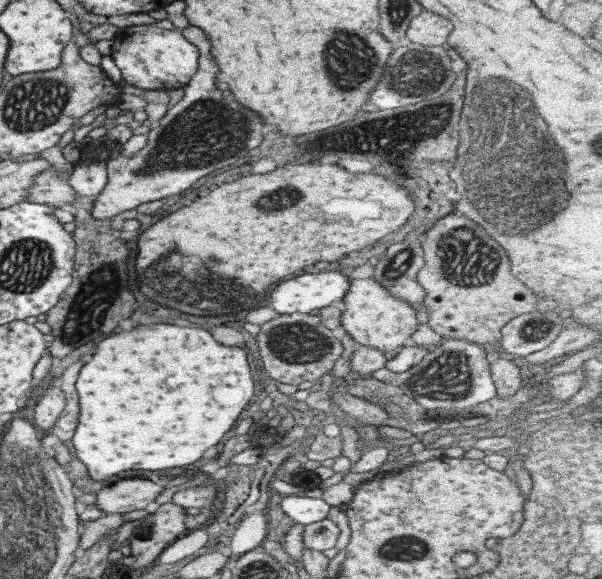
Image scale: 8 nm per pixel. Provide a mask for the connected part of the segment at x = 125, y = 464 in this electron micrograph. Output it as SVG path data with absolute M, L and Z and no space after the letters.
M172 324L136 326L98 342L92 360L76 378L80 418L72 448L94 481L122 470L166 470L196 462L230 430L252 398L252 374L240 348L220 346L206 330Z

